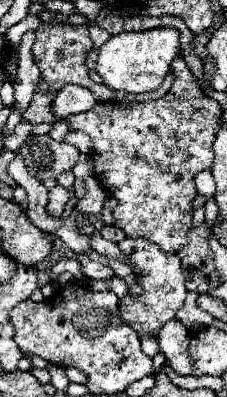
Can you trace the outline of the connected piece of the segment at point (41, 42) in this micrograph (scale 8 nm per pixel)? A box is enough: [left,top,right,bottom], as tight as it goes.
[32,23,116,101]

